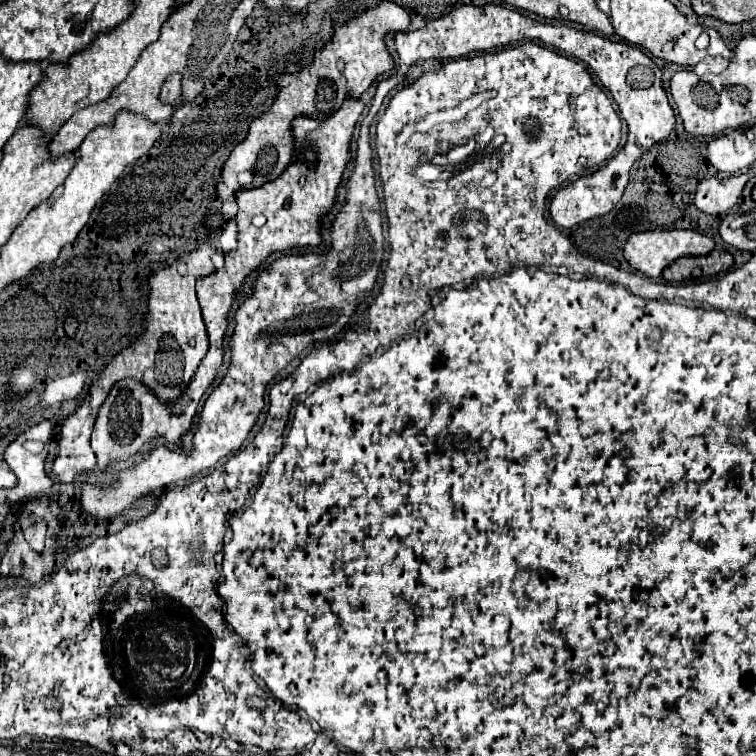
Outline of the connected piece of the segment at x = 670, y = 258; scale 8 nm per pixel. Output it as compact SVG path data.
M655 230L655 232L633 234L627 240L623 254L633 270L637 270L645 276L651 276L651 278L659 278L663 268L673 264L677 258L681 258L681 256L707 256L713 248L715 248L715 242L711 238L707 238L699 232L693 232L693 230Z

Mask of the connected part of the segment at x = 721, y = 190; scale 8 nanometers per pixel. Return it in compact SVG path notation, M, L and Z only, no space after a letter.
M751 172L703 180L695 192L695 206L705 214L727 214L739 202L749 176Z

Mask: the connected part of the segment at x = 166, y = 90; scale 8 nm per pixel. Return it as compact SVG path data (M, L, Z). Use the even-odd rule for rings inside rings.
M171 74L171 76L165 80L159 98L161 98L161 102L173 104L173 106L183 98L183 96L181 96L181 74Z

